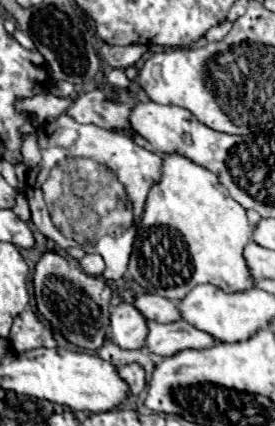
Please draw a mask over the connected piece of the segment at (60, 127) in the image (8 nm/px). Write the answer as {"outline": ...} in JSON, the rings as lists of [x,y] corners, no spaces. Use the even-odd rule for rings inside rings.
{"outline":[[[65,113],[55,123],[51,123],[51,127],[41,127],[37,133],[39,133],[41,153],[43,153],[43,161],[37,165],[37,169],[43,171],[43,179],[47,179],[47,173],[51,171],[51,167],[55,167],[55,163],[59,159],[65,159],[69,155],[71,157],[95,159],[95,161],[107,165],[109,169],[113,169],[113,173],[125,185],[127,197],[131,199],[135,222],[140,221],[145,199],[147,199],[147,191],[155,183],[159,183],[159,175],[161,175],[161,167],[163,167],[163,157],[159,153],[153,153],[149,149],[139,147],[123,131],[107,131],[107,129],[101,129],[97,125],[83,125],[83,123],[77,123],[75,119],[71,119]]]}

